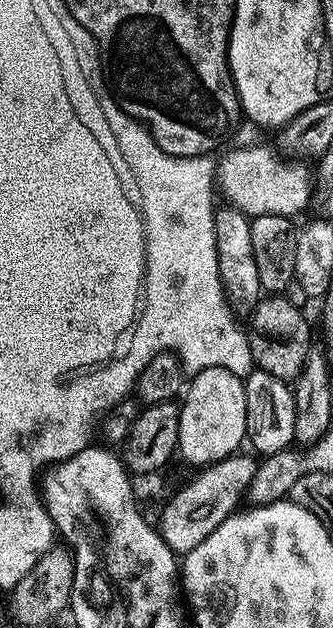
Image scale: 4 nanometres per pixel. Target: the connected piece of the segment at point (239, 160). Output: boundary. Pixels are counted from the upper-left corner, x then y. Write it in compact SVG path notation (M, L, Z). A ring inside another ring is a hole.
M236 148L220 160L220 169L216 172L216 184L231 207L237 208L251 218L262 214L278 214L295 218L308 202L310 192L310 172L300 164L287 168L272 158L264 148Z

